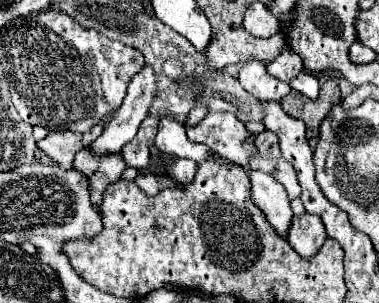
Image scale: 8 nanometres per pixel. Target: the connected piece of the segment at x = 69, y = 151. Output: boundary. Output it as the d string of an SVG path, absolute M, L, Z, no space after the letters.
M105 118L101 124L91 128L87 134L69 134L69 132L51 132L43 140L37 142L37 146L59 166L65 170L73 168L73 158L79 150L87 148L107 126L109 118Z

